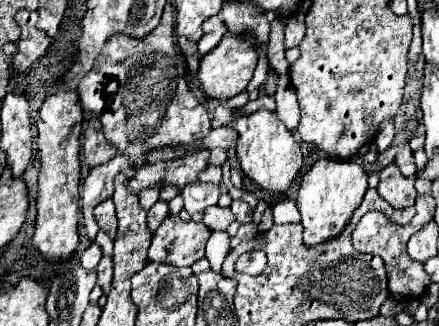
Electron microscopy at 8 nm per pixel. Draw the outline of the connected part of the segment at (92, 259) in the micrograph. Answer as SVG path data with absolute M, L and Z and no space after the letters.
M93 243L93 245L91 245L89 249L85 249L83 255L81 255L81 265L83 265L83 269L85 269L85 271L95 271L101 257L103 257L103 255L101 255L101 249Z

